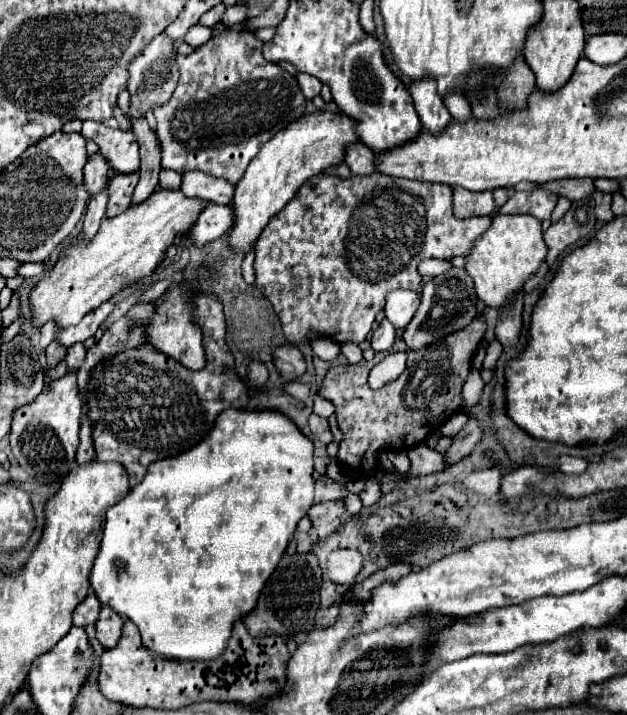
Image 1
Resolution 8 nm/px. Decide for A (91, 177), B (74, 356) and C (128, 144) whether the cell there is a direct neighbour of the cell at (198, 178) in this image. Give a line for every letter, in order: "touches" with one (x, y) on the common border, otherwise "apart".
A: apart
B: apart
C: apart

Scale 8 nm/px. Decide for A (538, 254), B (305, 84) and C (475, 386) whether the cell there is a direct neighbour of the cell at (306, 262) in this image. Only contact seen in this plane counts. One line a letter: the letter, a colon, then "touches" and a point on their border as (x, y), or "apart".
A: touches (480, 236)
B: apart
C: apart

